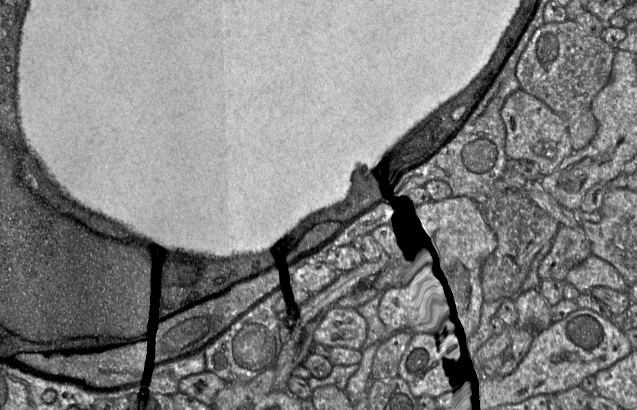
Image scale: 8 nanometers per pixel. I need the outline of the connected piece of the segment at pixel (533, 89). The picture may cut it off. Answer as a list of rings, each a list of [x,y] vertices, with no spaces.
[[[567,19],[538,28],[518,61],[516,76],[520,89],[544,102],[561,117],[574,151],[588,146],[597,133],[591,104],[611,78],[615,51],[602,37],[588,34],[574,20]]]

